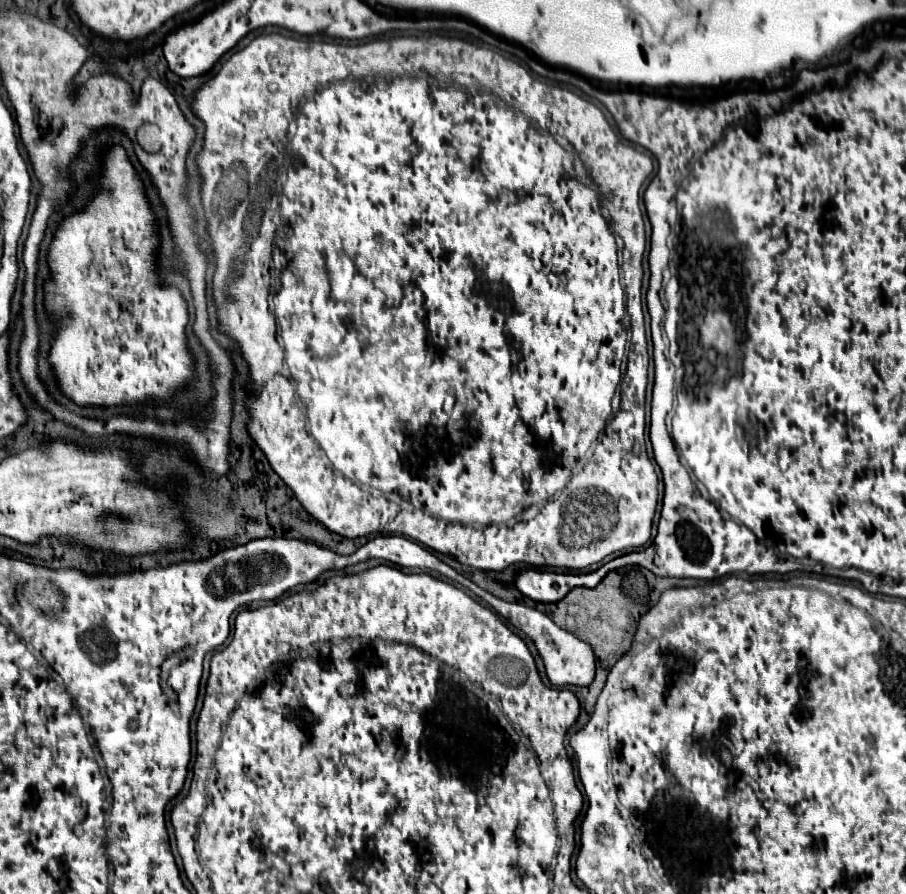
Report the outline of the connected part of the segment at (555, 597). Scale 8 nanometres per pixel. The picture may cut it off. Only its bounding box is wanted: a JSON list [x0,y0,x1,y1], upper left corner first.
[515,559,616,602]

